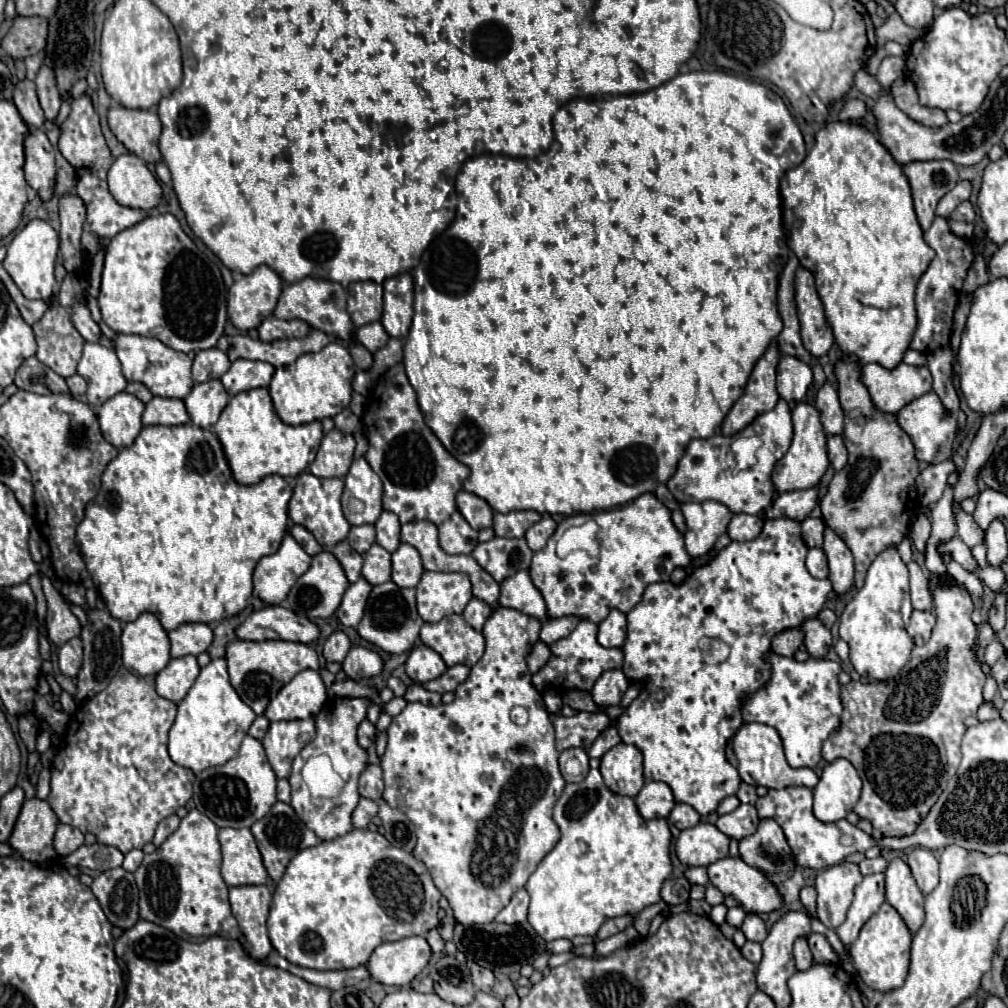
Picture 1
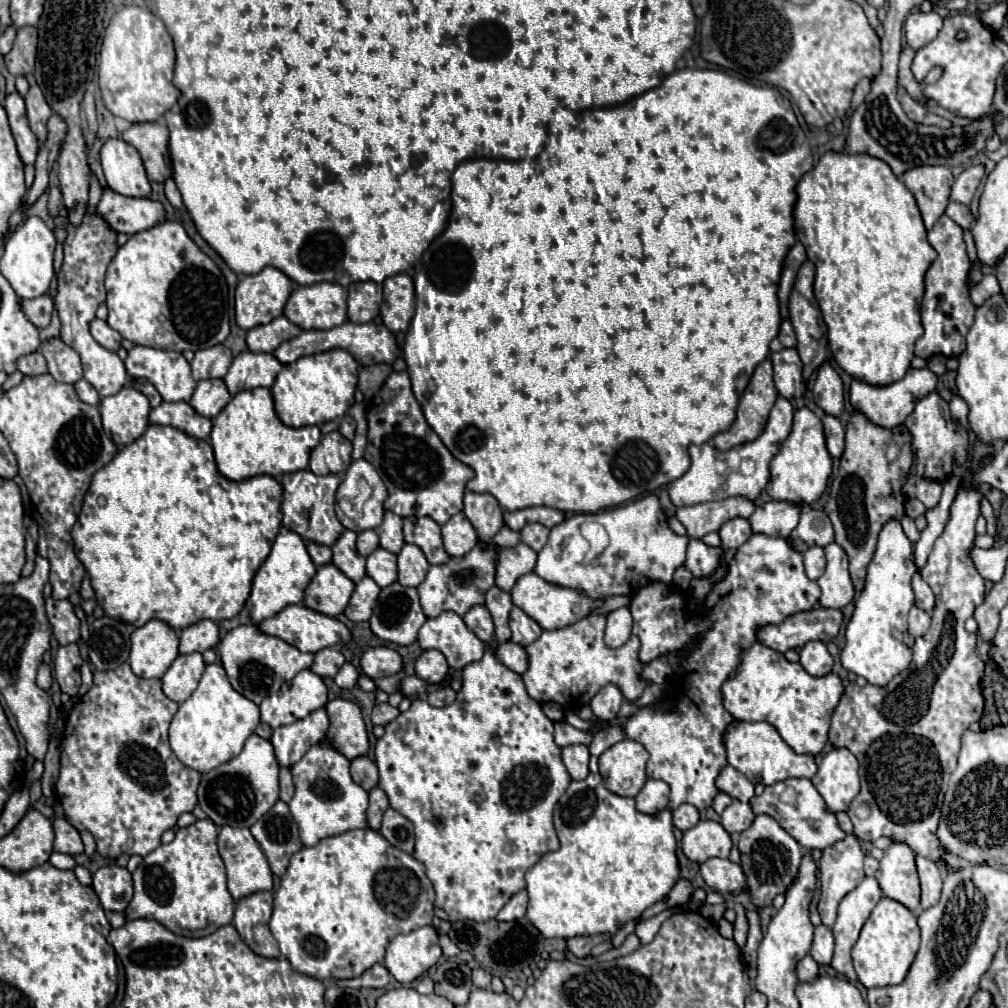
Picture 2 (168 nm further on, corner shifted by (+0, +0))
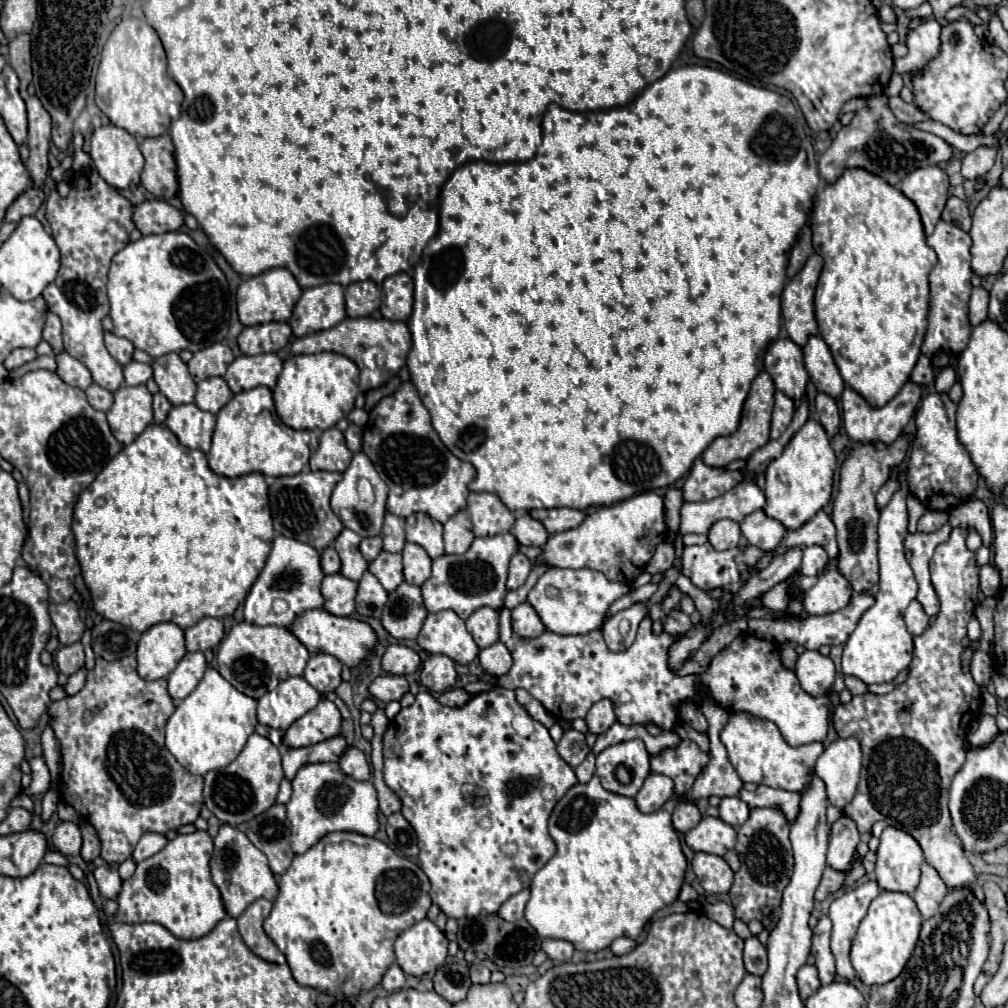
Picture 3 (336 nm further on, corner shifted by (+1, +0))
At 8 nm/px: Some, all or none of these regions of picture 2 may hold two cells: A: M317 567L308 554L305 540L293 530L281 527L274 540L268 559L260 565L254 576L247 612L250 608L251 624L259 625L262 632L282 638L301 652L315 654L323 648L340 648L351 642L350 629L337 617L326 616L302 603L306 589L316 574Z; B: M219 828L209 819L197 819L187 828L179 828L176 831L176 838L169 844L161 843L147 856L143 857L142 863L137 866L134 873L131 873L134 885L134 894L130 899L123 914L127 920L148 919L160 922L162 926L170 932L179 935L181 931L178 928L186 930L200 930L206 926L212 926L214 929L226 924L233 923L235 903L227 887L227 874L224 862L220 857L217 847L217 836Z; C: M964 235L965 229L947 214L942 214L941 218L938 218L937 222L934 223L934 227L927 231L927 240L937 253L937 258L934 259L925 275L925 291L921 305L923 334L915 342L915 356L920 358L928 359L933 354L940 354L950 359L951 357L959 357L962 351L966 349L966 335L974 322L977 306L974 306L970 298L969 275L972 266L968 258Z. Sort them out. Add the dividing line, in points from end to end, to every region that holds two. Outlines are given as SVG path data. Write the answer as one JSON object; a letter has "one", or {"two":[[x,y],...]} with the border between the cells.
{"A":{"two":[[301,604],[293,603],[286,605],[273,616],[264,619],[259,625]]},"B":"one","C":"one"}

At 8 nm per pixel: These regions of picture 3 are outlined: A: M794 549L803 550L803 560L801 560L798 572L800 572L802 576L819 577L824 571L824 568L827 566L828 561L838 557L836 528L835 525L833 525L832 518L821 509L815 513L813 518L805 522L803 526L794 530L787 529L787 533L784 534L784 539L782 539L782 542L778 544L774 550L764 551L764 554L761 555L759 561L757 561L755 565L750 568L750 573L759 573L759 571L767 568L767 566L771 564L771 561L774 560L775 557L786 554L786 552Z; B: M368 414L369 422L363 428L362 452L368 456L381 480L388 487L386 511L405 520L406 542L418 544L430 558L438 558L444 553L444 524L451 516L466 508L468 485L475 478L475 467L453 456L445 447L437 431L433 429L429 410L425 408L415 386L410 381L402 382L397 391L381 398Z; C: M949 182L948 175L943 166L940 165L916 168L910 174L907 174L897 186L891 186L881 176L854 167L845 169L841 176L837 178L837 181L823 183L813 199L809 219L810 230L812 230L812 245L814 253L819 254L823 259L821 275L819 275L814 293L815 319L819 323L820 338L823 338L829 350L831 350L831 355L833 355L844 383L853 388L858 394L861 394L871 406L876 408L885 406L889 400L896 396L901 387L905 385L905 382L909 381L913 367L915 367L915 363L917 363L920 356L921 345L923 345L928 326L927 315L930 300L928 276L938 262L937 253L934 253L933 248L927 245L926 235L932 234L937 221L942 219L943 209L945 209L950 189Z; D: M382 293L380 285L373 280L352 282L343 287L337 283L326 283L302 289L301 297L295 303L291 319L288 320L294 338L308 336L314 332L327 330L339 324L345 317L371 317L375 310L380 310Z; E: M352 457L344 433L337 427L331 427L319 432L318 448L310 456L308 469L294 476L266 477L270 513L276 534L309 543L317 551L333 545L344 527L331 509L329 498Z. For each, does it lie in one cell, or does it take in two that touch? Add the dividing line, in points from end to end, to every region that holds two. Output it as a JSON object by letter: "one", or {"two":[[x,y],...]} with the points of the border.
{"A":{"two":[[802,549],[807,545],[820,545],[830,559]]},"B":{"two":[[404,519],[411,513],[423,511],[443,525]]},"C":{"two":[[897,186],[916,207],[925,235]]},"D":{"two":[[345,288],[343,290],[343,297],[346,316]]},"E":{"two":[[308,469],[339,471],[341,473]]}}

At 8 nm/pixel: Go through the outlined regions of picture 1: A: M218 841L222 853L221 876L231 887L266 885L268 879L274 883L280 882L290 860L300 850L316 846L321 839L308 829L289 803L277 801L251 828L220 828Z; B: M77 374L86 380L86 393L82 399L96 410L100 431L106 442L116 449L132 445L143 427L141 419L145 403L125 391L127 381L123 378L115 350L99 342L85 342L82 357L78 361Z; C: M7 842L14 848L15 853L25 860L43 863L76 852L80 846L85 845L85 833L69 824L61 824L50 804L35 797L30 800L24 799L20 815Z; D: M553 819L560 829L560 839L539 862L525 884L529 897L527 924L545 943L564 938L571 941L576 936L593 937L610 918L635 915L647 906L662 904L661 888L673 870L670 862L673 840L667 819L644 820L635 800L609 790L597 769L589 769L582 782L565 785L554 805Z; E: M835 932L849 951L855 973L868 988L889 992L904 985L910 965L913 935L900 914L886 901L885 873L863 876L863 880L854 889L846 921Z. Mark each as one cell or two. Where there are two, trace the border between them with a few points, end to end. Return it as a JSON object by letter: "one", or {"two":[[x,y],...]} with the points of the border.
{"A":{"two":[[251,828],[251,834],[269,878]]},"B":{"two":[[125,391],[120,391],[108,398],[96,410]]},"C":{"two":[[60,823],[55,829],[52,840],[55,852],[59,857]]},"D":"one","E":{"two":[[885,900],[861,926],[849,949]]}}

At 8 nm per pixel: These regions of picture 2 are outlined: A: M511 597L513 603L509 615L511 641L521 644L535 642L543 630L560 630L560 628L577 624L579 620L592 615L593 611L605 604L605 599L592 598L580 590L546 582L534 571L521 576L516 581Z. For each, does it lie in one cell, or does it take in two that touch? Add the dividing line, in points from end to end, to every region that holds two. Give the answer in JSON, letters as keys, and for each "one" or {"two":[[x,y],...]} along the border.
{"A":{"two":[[513,605],[523,609],[543,629]]}}

